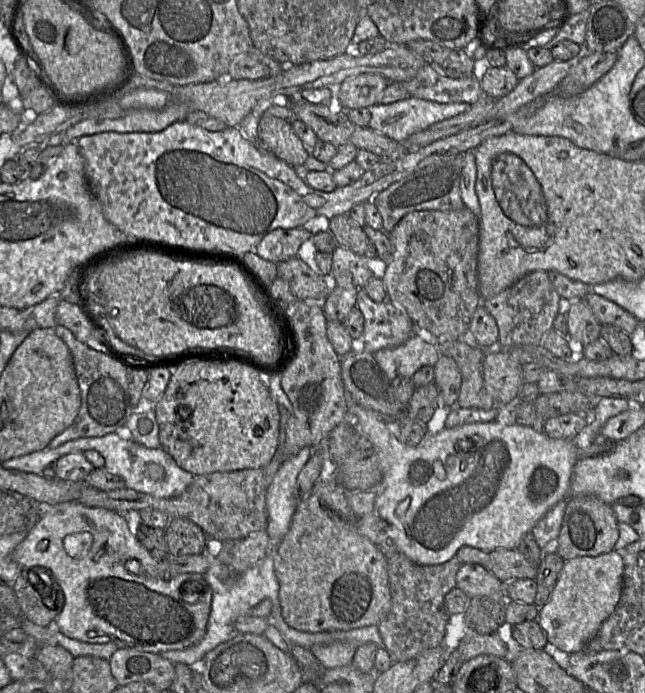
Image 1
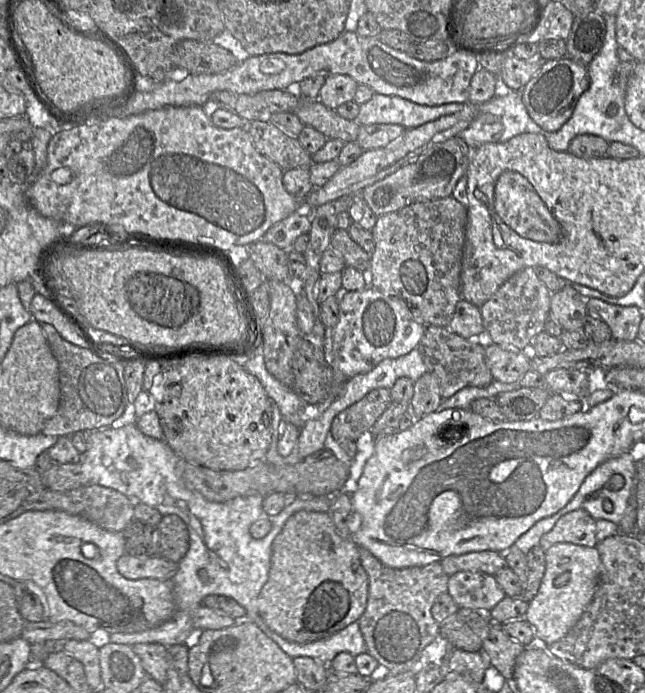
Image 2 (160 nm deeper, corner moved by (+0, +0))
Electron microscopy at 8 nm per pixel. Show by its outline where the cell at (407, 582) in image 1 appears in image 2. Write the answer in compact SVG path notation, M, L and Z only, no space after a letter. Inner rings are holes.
M360 548L359 558L369 580L367 605L357 621L367 647L366 653L386 667L390 674L413 671L413 665L420 658L424 648L439 636L440 624L433 618L431 609L437 598L447 593L450 576L443 571L440 562L421 567L395 569L381 563L364 548Z

